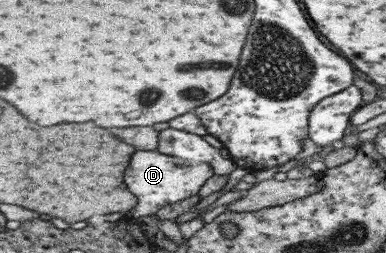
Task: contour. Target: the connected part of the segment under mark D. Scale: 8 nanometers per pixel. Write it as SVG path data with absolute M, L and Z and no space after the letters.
M138 150L132 154L130 166L126 168L126 174L124 174L124 182L126 182L128 190L138 200L138 204L134 206L134 212L130 212L130 214L147 217L166 204L174 204L174 202L180 202L180 200L194 196L202 188L202 184L213 174L212 167L206 162L177 166L172 162L172 158L166 154L158 153L158 151Z

